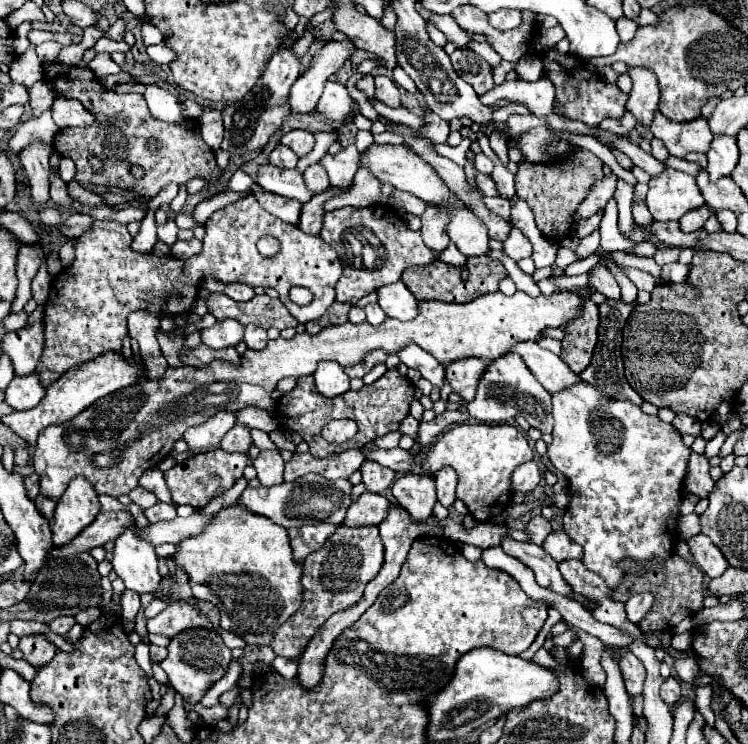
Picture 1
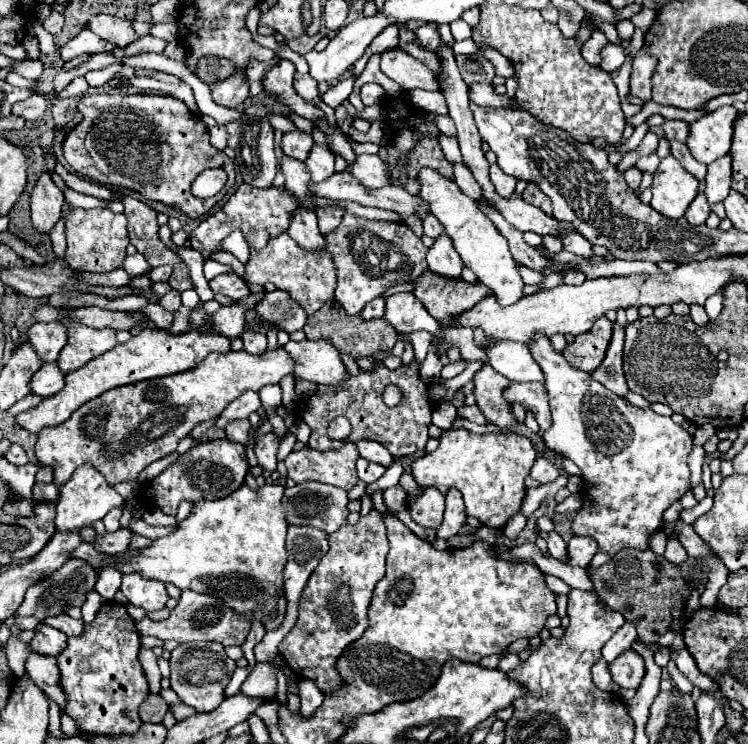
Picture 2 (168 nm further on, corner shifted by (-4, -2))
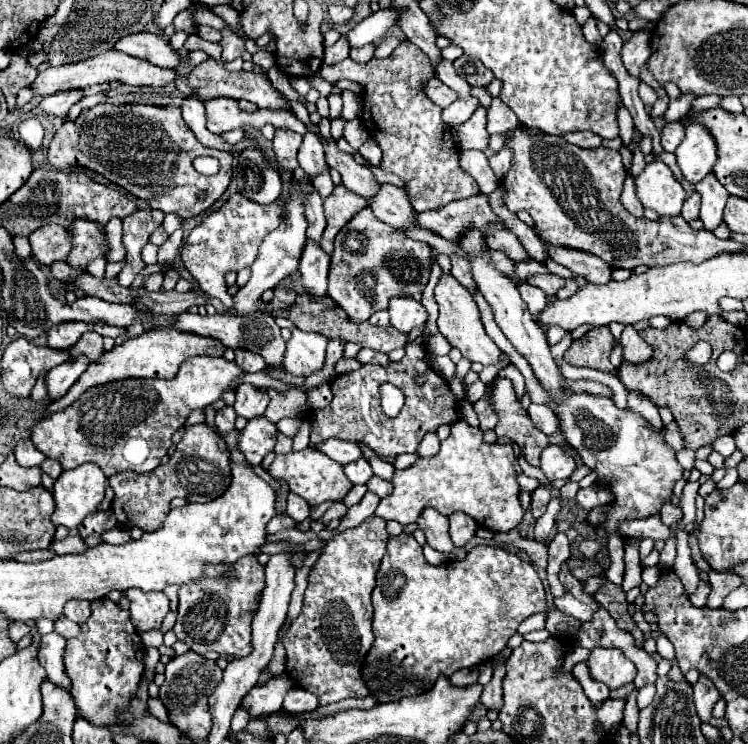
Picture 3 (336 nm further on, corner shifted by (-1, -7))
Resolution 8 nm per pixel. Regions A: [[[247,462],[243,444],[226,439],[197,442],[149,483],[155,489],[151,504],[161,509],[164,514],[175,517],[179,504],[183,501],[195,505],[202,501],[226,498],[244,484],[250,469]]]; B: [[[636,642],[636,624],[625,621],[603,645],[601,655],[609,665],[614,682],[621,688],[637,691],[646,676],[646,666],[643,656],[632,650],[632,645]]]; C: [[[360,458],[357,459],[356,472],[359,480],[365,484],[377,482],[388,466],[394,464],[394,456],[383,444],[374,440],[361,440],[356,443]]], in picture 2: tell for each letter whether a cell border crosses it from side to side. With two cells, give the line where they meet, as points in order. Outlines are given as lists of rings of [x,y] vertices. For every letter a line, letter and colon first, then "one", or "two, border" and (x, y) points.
A: one
B: two, border (631, 649), (627, 649), (608, 664)
C: two, border (360, 458), (362, 457), (386, 467)

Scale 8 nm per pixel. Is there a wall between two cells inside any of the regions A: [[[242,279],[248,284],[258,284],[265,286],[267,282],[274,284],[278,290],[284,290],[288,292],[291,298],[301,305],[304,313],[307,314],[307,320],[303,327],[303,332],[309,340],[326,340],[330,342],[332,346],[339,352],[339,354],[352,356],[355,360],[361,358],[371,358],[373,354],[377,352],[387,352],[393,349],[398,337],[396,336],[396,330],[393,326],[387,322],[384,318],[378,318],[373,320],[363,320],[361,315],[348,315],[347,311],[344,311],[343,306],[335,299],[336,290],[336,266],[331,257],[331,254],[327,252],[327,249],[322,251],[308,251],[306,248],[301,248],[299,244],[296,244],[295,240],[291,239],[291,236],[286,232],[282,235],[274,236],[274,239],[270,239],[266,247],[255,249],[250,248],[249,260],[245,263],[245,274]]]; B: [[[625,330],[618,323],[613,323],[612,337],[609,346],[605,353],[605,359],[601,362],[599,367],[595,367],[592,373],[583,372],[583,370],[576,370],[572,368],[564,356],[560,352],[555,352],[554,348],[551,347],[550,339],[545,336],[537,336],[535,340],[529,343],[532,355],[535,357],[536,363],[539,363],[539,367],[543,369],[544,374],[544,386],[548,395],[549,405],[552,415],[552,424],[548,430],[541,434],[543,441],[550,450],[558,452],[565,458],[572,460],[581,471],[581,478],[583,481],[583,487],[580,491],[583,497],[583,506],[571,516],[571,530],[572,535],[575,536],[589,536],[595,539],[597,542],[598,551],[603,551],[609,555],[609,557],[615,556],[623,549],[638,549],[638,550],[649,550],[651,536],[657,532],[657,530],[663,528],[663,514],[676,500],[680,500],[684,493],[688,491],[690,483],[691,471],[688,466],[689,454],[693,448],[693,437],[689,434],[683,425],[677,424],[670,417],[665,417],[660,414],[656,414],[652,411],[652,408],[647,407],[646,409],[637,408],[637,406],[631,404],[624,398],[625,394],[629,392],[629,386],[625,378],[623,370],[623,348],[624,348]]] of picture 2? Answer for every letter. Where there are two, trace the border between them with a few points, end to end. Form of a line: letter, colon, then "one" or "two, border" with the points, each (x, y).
A: two, border (333, 299), (330, 299), (316, 311), (307, 315)
B: two, border (590, 373), (594, 379), (610, 391), (623, 397)

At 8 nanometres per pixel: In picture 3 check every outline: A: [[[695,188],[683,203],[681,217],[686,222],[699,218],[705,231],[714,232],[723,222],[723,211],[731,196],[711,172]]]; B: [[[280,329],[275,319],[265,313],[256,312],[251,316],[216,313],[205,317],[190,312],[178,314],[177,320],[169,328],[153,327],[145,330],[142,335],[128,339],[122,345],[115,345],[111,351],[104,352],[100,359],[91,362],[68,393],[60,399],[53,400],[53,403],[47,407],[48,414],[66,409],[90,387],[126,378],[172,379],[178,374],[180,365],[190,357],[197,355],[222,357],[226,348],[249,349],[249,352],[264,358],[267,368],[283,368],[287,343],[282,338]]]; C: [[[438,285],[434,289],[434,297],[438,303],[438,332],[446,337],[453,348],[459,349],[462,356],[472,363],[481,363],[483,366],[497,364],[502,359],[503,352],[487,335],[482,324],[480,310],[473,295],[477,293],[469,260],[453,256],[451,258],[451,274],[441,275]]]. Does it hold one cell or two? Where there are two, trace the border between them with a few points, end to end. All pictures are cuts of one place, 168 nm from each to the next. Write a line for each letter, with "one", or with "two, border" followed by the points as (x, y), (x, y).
A: two, border (695, 191), (700, 196), (699, 217)
B: two, border (171, 325), (173, 328), (178, 328), (181, 331), (212, 336), (227, 347)
C: two, border (450, 276), (453, 276), (472, 296)

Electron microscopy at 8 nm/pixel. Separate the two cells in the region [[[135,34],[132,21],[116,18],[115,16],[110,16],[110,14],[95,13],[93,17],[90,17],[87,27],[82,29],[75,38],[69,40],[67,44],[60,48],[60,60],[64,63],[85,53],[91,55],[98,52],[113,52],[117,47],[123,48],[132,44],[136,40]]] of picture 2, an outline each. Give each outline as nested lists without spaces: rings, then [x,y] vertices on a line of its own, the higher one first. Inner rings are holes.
[[[95,13],[93,17],[90,17],[86,28],[102,40],[114,42],[120,48],[136,40],[132,21],[116,18],[110,14]]]
[[[89,28],[82,29],[75,38],[69,40],[67,44],[60,48],[60,60],[69,62],[81,54],[96,54],[104,52],[113,52],[118,46],[114,42],[102,40],[99,36],[91,32]]]

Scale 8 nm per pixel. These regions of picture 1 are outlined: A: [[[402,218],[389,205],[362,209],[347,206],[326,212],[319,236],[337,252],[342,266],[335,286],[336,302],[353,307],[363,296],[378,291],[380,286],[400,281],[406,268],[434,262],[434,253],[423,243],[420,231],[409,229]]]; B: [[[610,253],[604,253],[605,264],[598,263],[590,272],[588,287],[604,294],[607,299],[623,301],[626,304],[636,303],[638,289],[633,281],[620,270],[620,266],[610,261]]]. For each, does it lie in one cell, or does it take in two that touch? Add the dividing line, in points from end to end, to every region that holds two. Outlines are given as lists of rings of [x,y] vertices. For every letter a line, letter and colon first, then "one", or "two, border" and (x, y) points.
A: one
B: two, border (605, 264), (605, 267), (618, 284), (620, 300)

